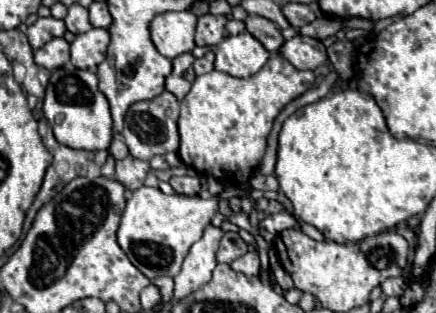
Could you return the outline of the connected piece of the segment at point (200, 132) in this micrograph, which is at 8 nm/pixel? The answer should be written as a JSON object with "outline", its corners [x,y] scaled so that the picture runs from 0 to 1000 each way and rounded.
{"outline":[[[628,176],[569,252],[482,227],[450,246],[436,297],[413,323],[413,508],[454,553],[486,559],[509,591],[569,578],[610,482],[610,438],[633,367],[720,272],[716,227],[688,227],[651,182]]]}

